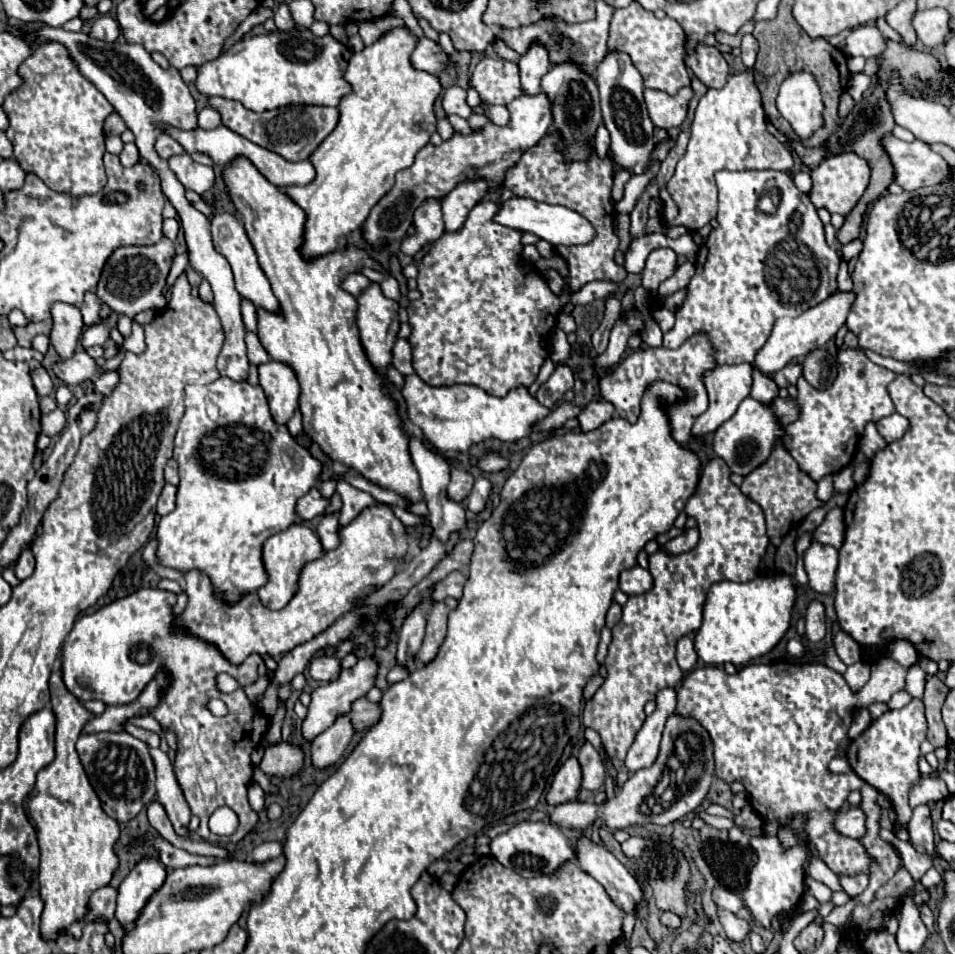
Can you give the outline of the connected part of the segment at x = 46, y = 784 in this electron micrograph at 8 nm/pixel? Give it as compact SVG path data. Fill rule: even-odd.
M60 666L50 676L50 694L56 716L56 758L48 768L38 772L36 786L24 801L25 812L36 829L40 844L38 886L44 900L40 926L44 938L54 938L60 928L68 928L72 922L80 920L86 914L90 894L110 882L118 868L114 842L120 836L118 822L102 810L74 748L82 728L96 714L86 710L82 702L68 692Z

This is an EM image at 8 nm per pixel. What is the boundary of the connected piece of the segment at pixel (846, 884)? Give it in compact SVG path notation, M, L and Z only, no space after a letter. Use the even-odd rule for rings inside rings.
M858 874L858 876L838 876L838 878L840 878L840 884L842 884L842 888L846 890L848 896L858 896L868 886L868 876L866 874Z

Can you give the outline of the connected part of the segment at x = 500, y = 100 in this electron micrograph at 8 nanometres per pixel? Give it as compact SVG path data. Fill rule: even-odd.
M490 56L482 58L478 62L478 66L474 68L472 78L470 78L470 88L474 88L480 94L480 106L476 106L474 112L476 114L484 114L484 116L488 116L486 106L494 106L494 104L508 106L508 100L514 100L516 96L524 94L524 90L520 88L518 64L514 64L510 60L504 60L504 58L490 58Z

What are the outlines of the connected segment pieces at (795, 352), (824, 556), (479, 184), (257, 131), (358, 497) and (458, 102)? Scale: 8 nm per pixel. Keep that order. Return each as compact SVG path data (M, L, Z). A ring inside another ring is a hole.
M838 290L832 296L828 296L828 300L808 308L808 312L802 312L796 318L776 320L772 336L762 346L762 350L756 354L754 366L758 366L766 374L772 374L772 372L778 372L780 368L784 368L790 360L806 356L808 352L812 352L812 348L826 346L836 336L836 332L846 324L846 318L848 318L848 312L854 304L854 298L856 298L854 292L840 292Z
M812 542L804 554L804 566L814 592L830 594L836 586L836 568L838 568L838 550L832 546L822 546Z
M472 178L472 180L464 180L464 184L458 184L444 198L442 212L444 212L444 224L446 224L448 232L458 230L464 224L466 214L470 212L470 208L486 196L488 188L490 188L488 180Z
M214 96L208 100L208 106L216 108L222 116L222 124L236 134L248 138L250 142L268 148L280 156L284 156L290 162L306 160L310 154L320 146L320 142L336 128L338 124L338 108L326 108L326 106L284 106L270 112L252 112L246 110L240 102Z
M338 480L338 488L336 488L336 490L338 490L338 494L342 496L342 502L344 502L339 516L338 530L340 532L342 528L354 520L366 506L372 506L376 500L374 500L370 494L366 494L366 492L354 488L354 486L350 486L346 480Z
M458 86L448 88L444 92L444 98L442 98L446 114L458 114L464 120L468 120L470 114L472 114L472 108L466 104L466 94L467 91L464 88L458 88Z

